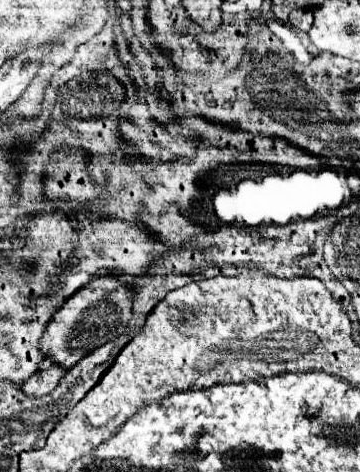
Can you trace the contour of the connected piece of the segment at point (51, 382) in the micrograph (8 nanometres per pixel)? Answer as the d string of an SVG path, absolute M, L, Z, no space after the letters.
M53 364L45 370L37 370L27 382L21 384L21 388L31 396L43 396L43 394L49 394L57 386L59 378L63 378L65 374L67 374L67 368L63 368L61 364Z

